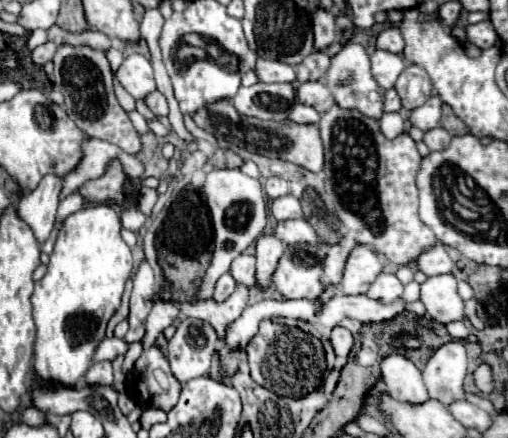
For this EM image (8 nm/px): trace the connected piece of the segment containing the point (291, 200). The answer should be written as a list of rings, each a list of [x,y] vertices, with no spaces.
[[[285,195],[285,197],[275,199],[273,205],[271,205],[271,211],[273,211],[273,217],[275,217],[277,221],[301,219],[301,217],[303,217],[301,203],[299,203],[299,199],[293,197],[293,195]]]

